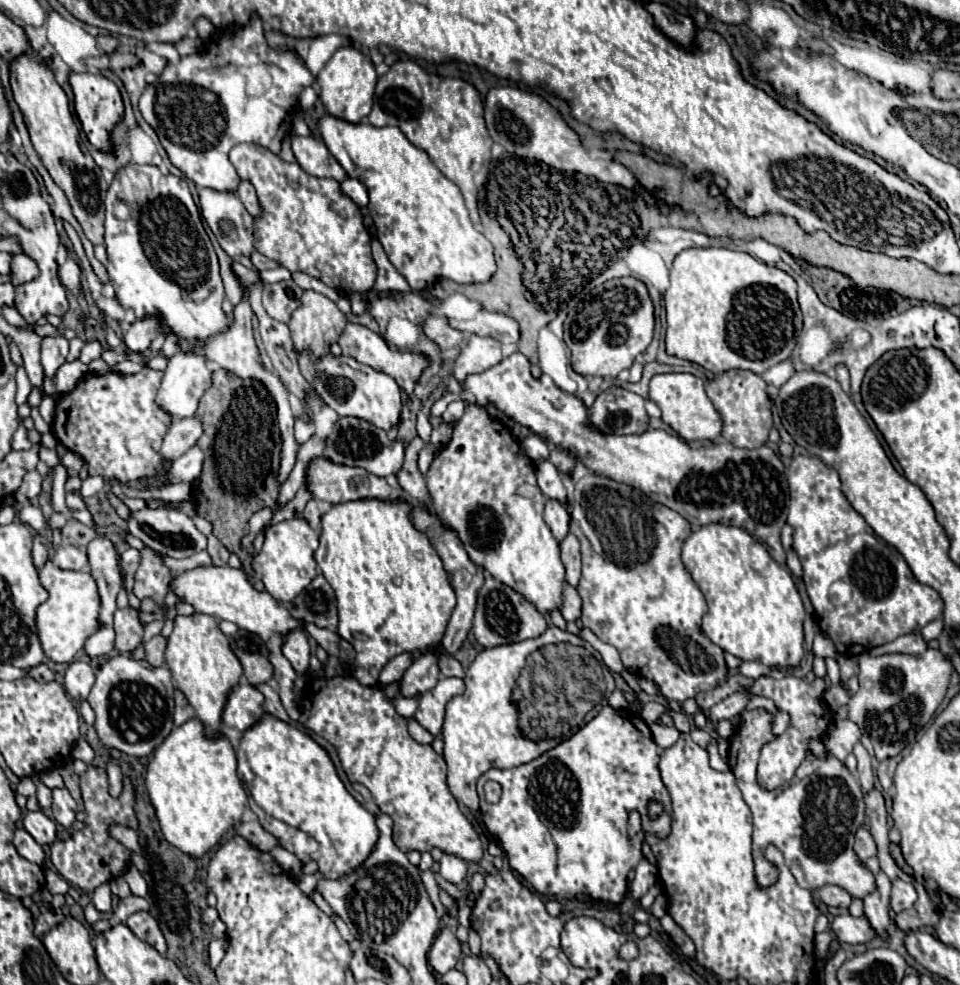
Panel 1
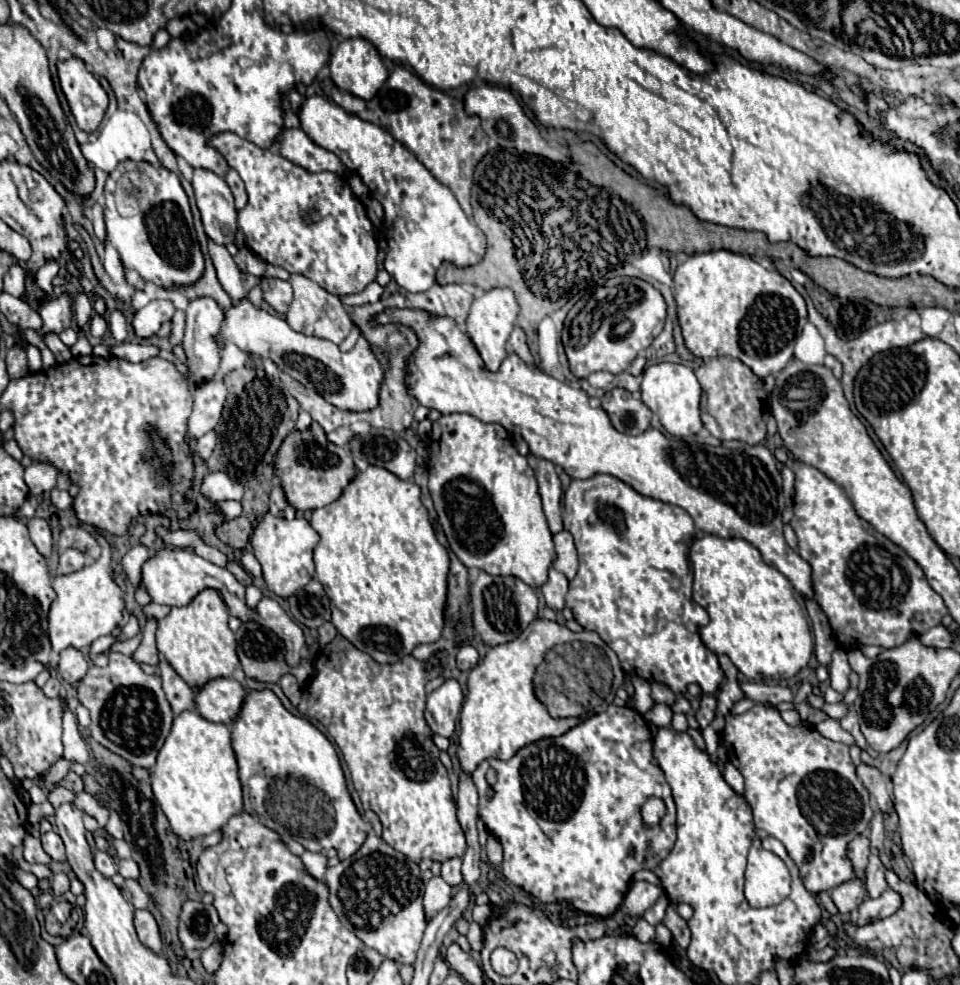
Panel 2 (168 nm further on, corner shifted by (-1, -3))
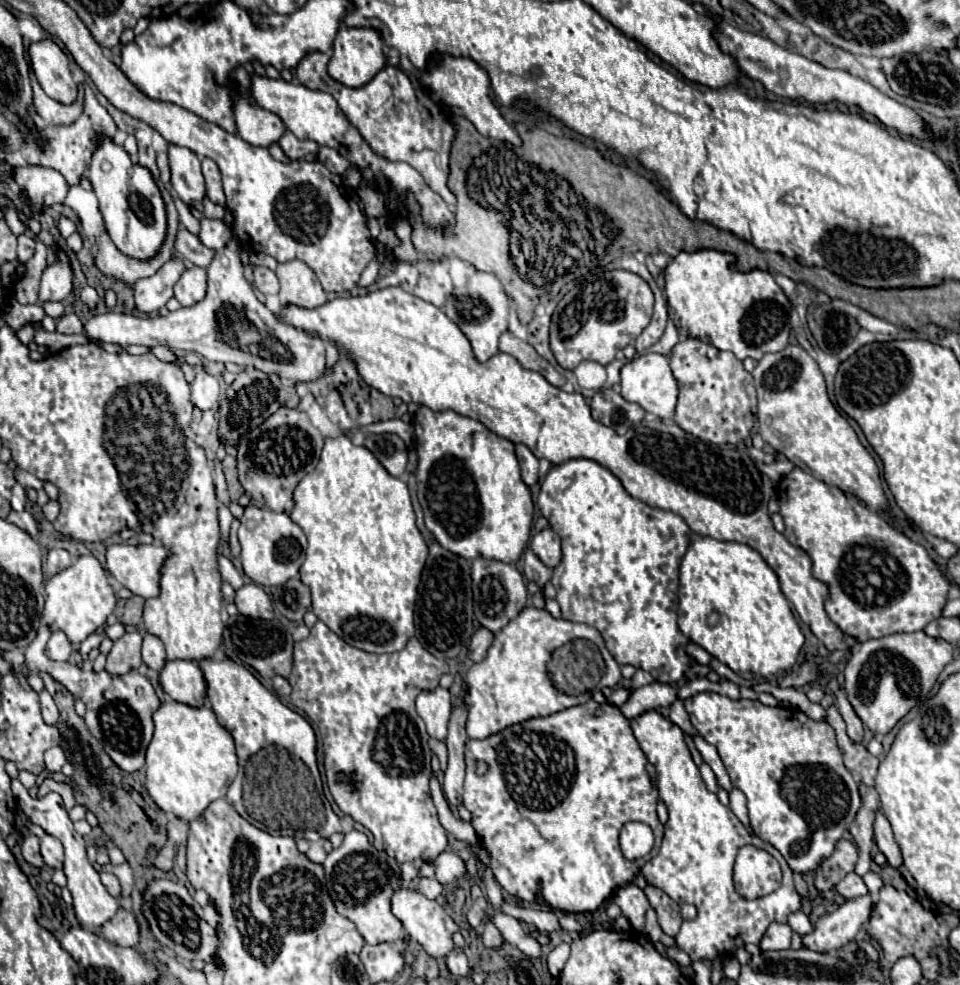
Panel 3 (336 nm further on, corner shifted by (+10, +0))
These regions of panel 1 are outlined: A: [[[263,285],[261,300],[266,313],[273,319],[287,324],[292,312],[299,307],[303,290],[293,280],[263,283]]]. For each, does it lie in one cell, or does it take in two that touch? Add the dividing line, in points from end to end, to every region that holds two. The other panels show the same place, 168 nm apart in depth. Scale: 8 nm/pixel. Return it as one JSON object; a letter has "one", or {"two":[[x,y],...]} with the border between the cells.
{"A":"one"}

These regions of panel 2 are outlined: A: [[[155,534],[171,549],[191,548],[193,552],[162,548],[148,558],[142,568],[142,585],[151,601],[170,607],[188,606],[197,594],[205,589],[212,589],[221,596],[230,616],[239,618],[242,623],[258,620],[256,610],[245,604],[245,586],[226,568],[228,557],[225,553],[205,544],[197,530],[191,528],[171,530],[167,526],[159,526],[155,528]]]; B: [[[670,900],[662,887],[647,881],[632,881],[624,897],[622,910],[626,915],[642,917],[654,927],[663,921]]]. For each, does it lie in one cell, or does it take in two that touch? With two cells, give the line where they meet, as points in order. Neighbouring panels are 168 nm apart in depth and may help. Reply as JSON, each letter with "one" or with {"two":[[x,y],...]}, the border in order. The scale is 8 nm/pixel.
{"A":{"two":[[193,552],[204,559],[225,567]]},"B":{"two":[[664,894],[643,913],[642,917]]}}

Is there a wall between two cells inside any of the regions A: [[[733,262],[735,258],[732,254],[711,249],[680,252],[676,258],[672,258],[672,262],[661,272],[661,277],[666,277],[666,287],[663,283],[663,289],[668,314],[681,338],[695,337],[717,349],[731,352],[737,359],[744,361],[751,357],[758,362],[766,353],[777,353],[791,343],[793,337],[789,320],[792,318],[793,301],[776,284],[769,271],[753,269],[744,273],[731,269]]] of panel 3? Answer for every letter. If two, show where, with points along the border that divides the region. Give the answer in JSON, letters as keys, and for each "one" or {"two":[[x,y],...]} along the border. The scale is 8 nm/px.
{"A":"one"}

